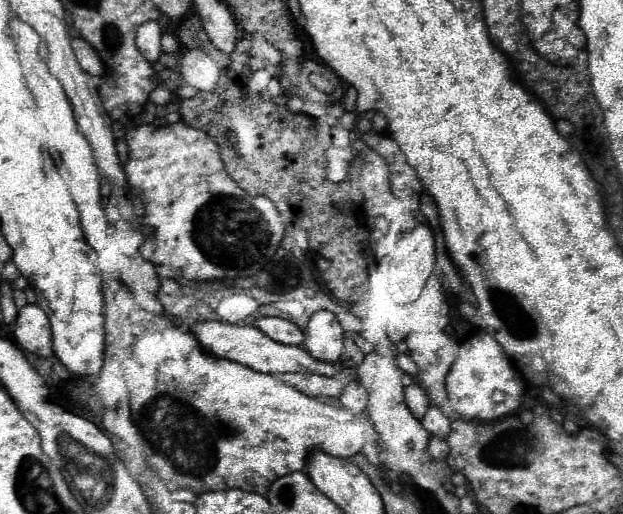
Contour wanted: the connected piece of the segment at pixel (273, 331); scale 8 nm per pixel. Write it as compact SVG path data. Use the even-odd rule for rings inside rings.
M264 316L258 318L256 328L260 328L268 338L282 342L282 344L296 344L300 346L304 342L304 332L290 320L286 318L276 318L276 316Z

